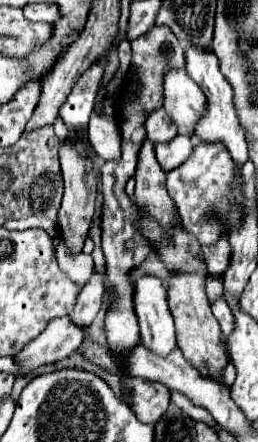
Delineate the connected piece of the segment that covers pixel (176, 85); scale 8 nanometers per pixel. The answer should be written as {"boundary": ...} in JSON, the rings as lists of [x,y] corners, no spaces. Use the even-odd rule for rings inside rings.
{"boundary":[[[184,69],[166,73],[164,109],[180,129],[194,135],[194,125],[206,111],[206,97]]]}

